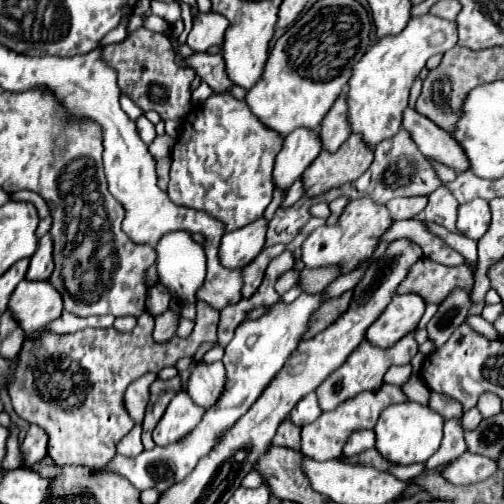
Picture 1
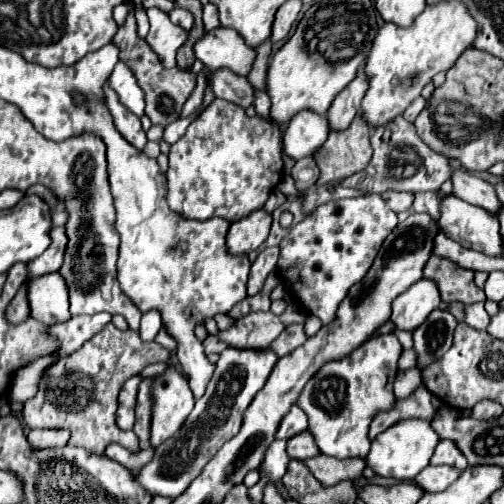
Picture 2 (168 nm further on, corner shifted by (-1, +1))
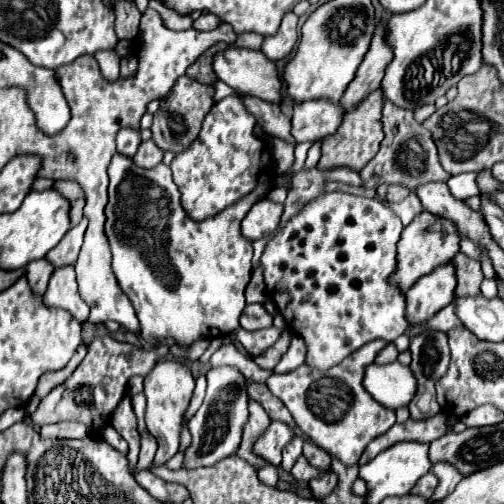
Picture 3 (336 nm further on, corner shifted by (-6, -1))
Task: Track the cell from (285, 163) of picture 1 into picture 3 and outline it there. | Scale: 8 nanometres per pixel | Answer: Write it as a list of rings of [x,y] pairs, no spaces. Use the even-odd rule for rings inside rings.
[[[309,100],[295,106],[291,136],[295,138],[295,144],[321,142],[337,132],[341,120],[343,110],[339,104],[331,104],[329,100]]]

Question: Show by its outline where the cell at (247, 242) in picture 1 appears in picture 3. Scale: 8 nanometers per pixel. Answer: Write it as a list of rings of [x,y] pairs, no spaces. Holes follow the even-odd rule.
[[[271,200],[255,202],[241,222],[241,234],[251,242],[271,236],[279,226],[281,212],[283,212],[283,206]]]

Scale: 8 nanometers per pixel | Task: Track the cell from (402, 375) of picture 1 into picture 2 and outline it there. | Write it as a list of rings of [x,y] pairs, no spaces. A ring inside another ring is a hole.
[[[416,368],[398,372],[398,376],[394,380],[394,394],[396,394],[396,398],[408,398],[420,384],[422,384],[422,376],[420,376],[420,372],[416,372]]]

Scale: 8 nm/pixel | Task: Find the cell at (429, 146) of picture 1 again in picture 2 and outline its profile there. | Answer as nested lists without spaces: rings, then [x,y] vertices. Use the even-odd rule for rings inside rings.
[[[450,162],[450,164],[456,168],[456,172],[452,176],[454,196],[458,196],[458,198],[462,198],[462,200],[466,200],[466,202],[470,202],[474,206],[480,206],[486,212],[496,216],[498,206],[502,206],[502,204],[500,204],[500,200],[496,196],[494,186],[490,182],[486,182],[486,180],[480,180],[478,176],[466,172],[458,162]]]

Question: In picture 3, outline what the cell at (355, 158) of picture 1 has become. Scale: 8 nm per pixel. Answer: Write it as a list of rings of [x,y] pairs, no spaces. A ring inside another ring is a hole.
[[[375,90],[371,96],[367,96],[355,110],[347,112],[339,130],[323,140],[321,144],[321,160],[317,164],[319,170],[333,170],[333,168],[351,168],[359,172],[379,150],[379,144],[383,140],[381,130],[381,108],[383,108],[383,94]]]

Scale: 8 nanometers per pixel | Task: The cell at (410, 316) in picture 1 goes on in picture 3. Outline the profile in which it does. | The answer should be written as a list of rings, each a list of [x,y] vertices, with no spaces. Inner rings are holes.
[[[443,264],[427,276],[421,276],[405,294],[405,318],[409,326],[419,326],[433,318],[441,308],[455,300],[455,268]]]

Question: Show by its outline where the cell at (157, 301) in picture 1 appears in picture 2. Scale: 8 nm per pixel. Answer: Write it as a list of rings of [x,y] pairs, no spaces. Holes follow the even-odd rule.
[[[150,310],[146,314],[142,314],[142,324],[140,324],[140,338],[144,342],[150,342],[156,338],[156,334],[160,332],[162,322],[160,322],[160,314],[156,310]]]

